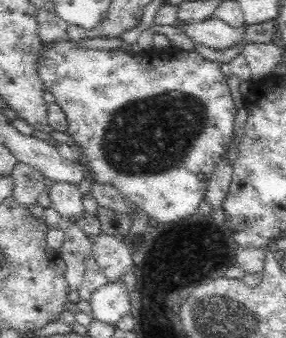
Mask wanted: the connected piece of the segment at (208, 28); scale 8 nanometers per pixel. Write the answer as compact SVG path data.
M213 16L204 21L193 21L191 24L172 24L187 37L194 46L204 46L211 50L225 50L243 38L244 28L231 28L225 22Z

